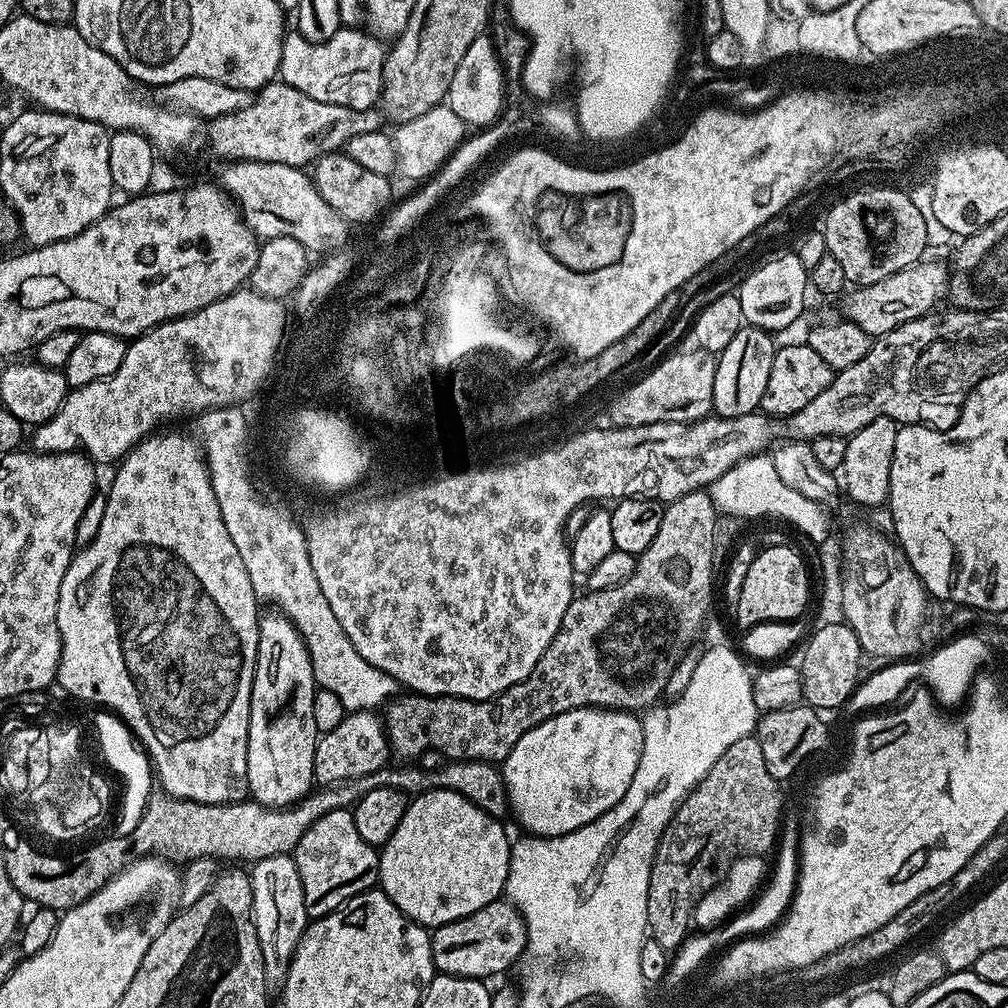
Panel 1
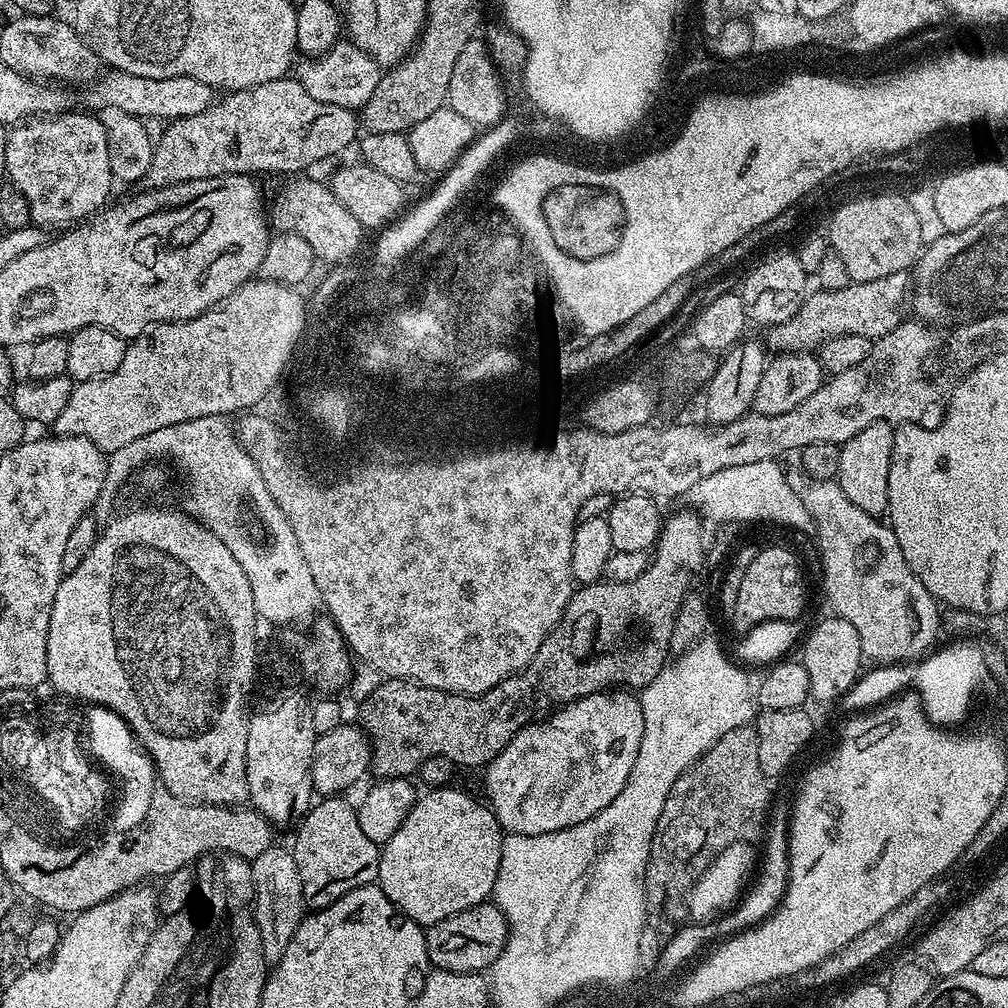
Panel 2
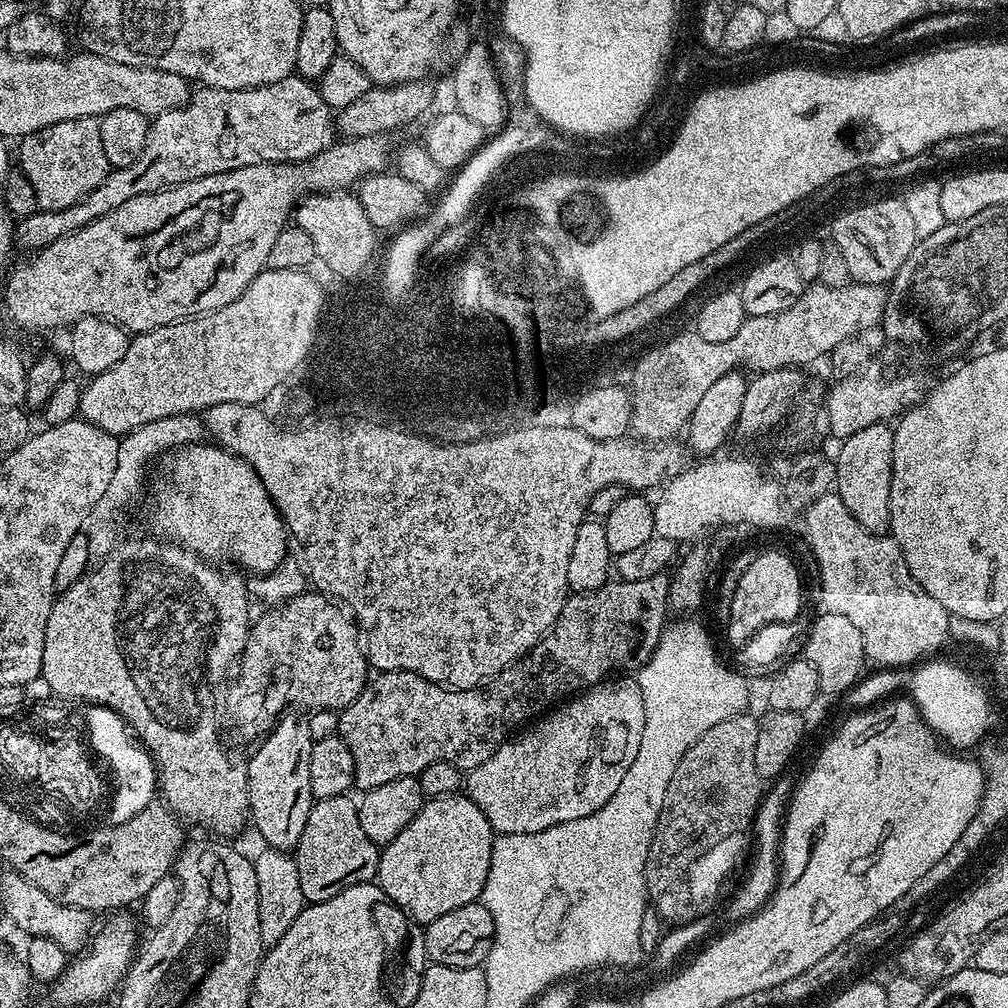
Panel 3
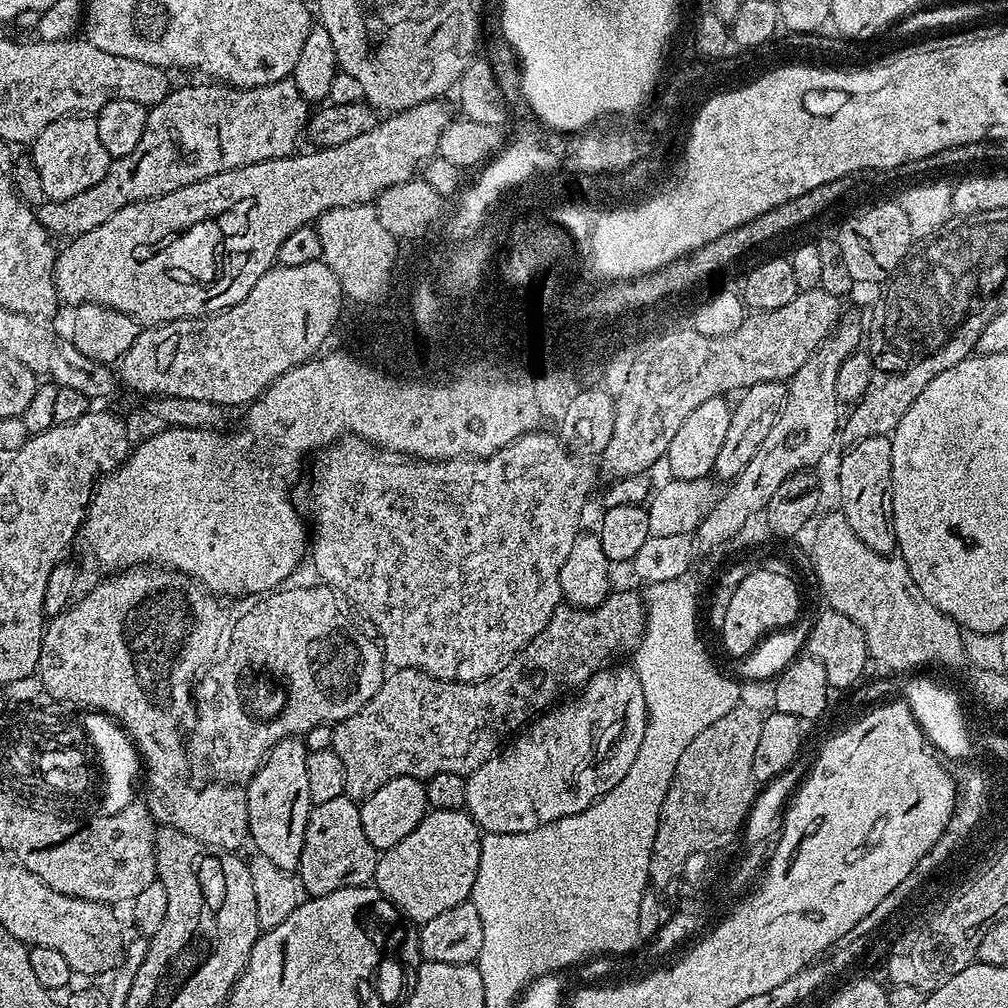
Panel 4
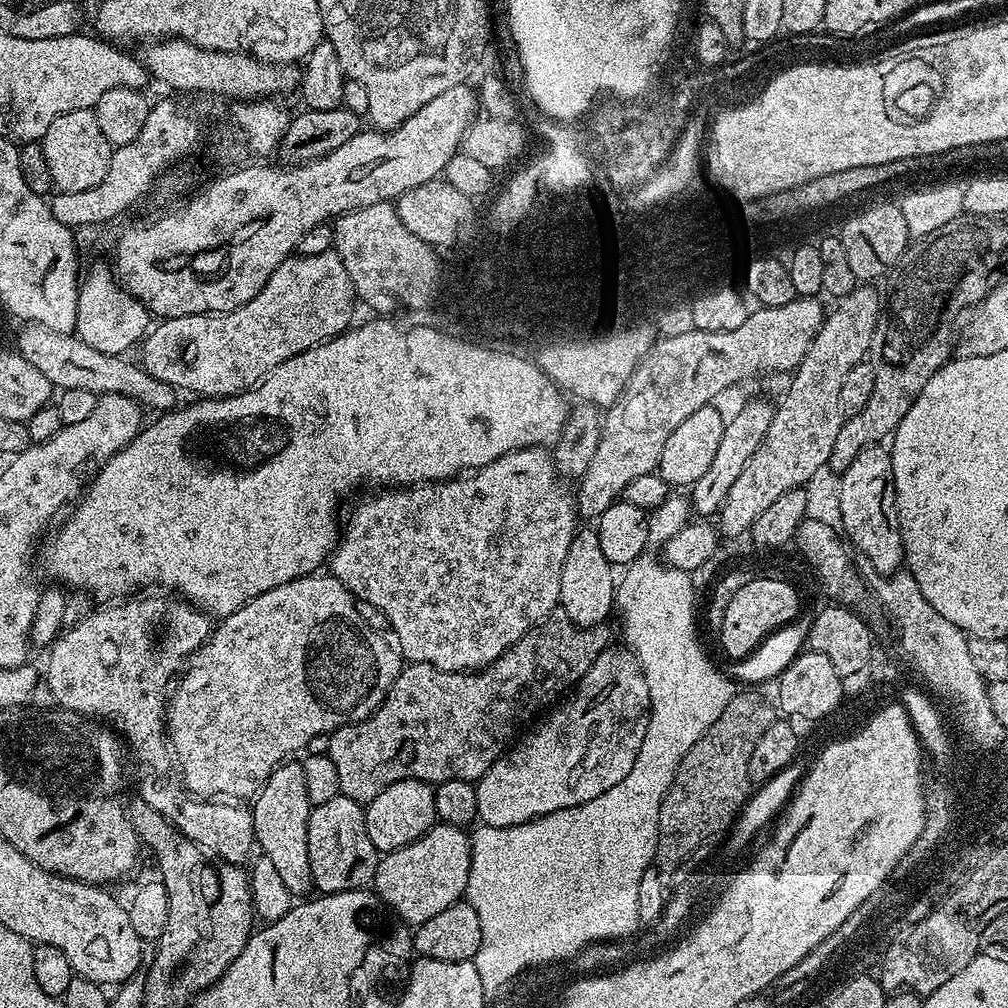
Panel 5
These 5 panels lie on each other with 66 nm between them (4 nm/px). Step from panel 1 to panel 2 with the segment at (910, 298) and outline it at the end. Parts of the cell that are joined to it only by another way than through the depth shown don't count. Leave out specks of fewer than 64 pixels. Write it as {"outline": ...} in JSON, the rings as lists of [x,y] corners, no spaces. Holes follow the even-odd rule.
{"outline":[[[908,272],[898,274],[886,274],[886,278],[874,278],[874,282],[862,282],[847,284],[842,290],[816,290],[811,294],[805,295],[804,304],[786,322],[775,325],[771,329],[772,344],[780,352],[806,352],[819,349],[821,344],[825,344],[830,338],[838,338],[845,334],[858,334],[865,336],[868,332],[876,332],[881,336],[890,334],[898,325],[902,323],[900,311],[904,308],[904,299],[910,296],[910,276]]]}

